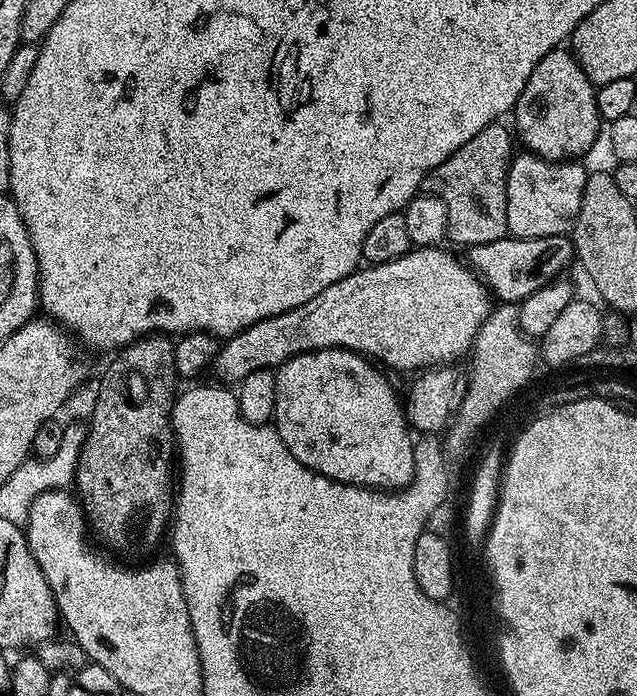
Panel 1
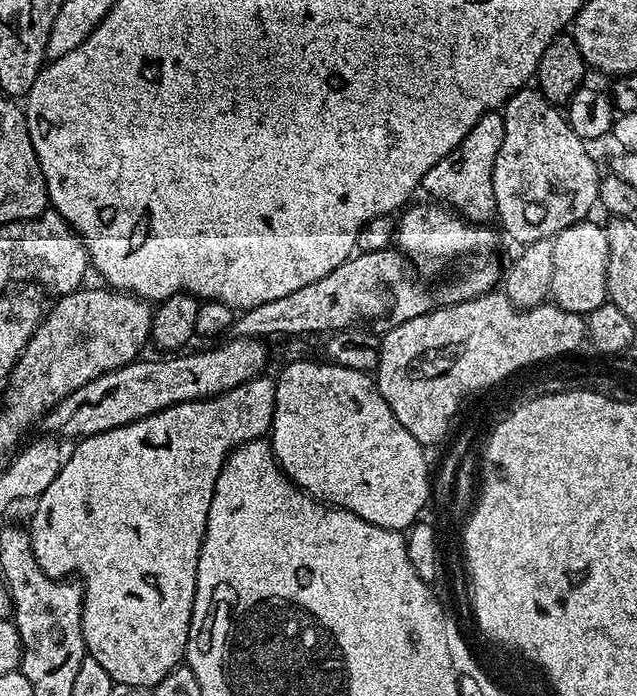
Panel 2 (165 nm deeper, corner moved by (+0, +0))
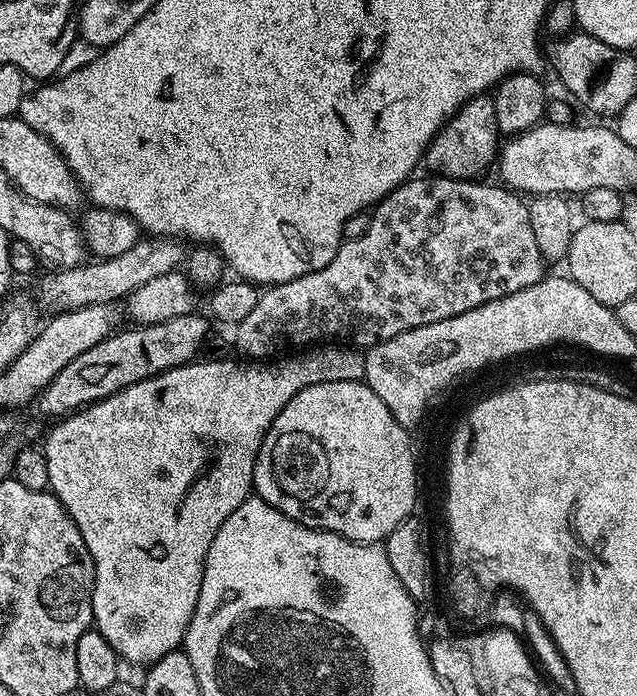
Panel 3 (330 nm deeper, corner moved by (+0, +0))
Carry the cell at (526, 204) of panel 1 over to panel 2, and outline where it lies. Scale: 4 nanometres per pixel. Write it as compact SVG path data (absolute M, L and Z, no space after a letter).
M525 86L523 88L518 89L514 95L512 95L506 103L504 103L504 107L502 109L502 115L504 117L504 125L506 126L506 138L502 138L502 150L498 150L498 158L494 158L494 202L496 203L496 220L498 221L499 227L502 229L504 227L504 232L509 236L510 239L516 243L516 246L523 246L525 244L529 244L530 242L538 242L539 240L552 240L560 231L566 230L567 227L574 226L576 223L582 223L587 221L589 217L593 214L592 207L595 209L598 204L598 186L600 185L600 177L602 175L601 169L596 169L596 160L594 157L588 153L589 145L582 138L578 138L578 134L574 134L574 130L570 130L570 126L568 125L568 117L565 115L563 111L557 105L551 104L548 99L541 94L539 87L536 86Z

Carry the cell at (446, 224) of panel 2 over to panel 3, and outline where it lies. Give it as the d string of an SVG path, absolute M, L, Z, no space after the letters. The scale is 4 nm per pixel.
M435 174L423 175L405 180L389 196L385 196L379 204L375 205L370 212L370 226L366 226L366 234L362 234L362 238L344 240L340 249L334 254L332 261L326 266L322 266L322 270L302 274L302 278L274 284L267 290L261 291L258 306L254 306L254 311L246 318L242 318L240 324L235 325L235 351L248 358L272 358L285 350L300 350L305 346L315 345L317 342L347 342L352 346L380 344L383 340L394 338L406 330L414 330L418 326L426 326L430 322L442 322L446 318L454 318L466 310L474 310L474 306L482 306L486 302L501 300L518 290L526 290L526 286L534 286L534 282L544 279L546 261L542 250L538 250L534 230L530 230L528 204L525 201L520 201L523 199L515 191L504 186L495 188L492 184L480 184L484 182L476 180L455 180L449 176Z

